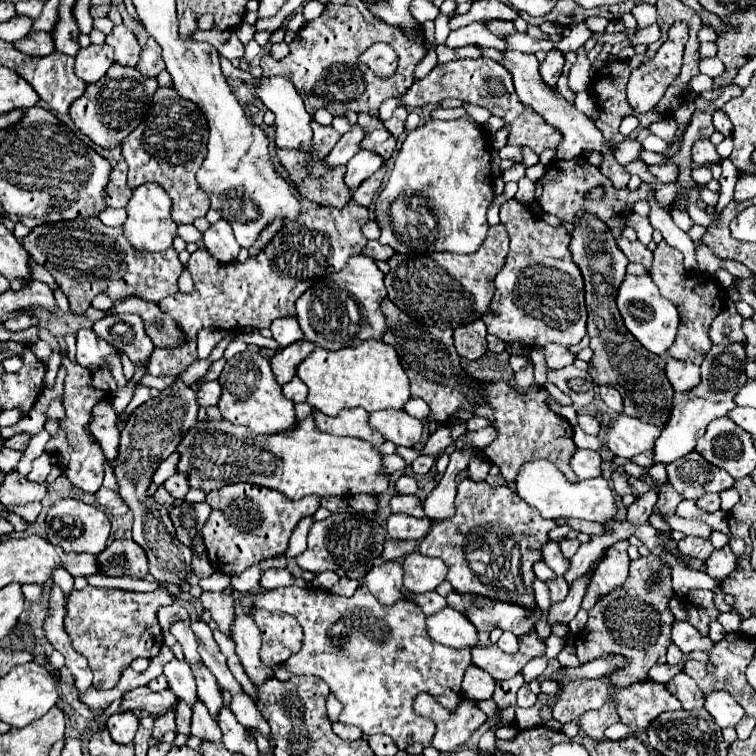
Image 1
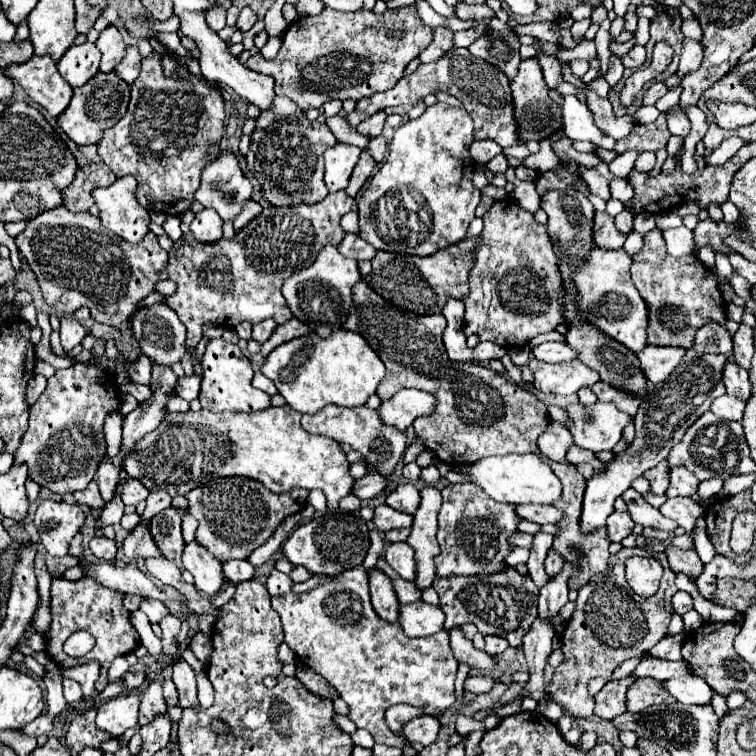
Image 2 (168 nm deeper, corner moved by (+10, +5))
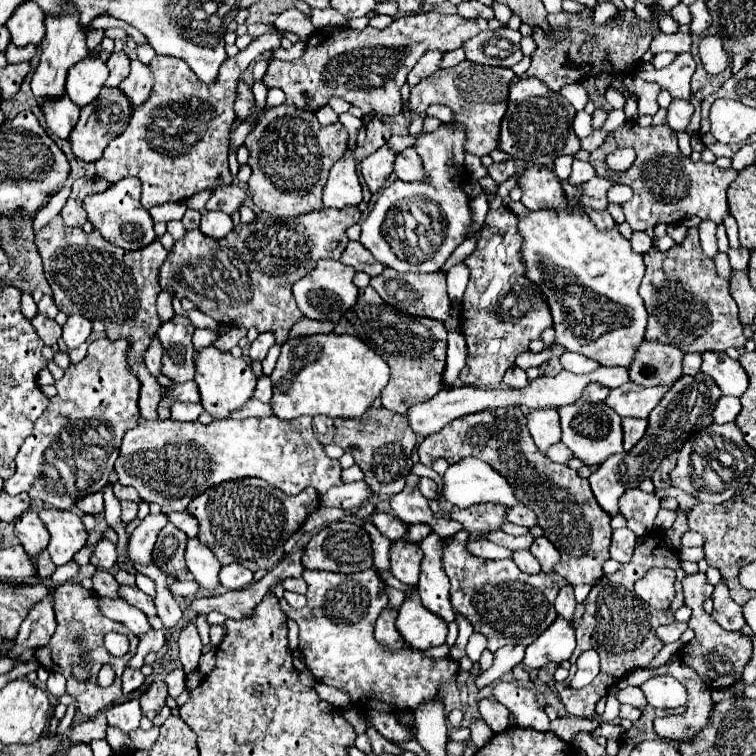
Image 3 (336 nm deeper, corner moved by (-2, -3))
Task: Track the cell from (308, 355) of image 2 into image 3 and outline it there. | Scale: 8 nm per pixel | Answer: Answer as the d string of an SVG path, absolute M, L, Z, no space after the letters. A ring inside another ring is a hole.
M314 334L286 340L270 378L274 386L270 406L274 416L282 420L320 414L330 418L360 418L388 384L390 368L356 336Z

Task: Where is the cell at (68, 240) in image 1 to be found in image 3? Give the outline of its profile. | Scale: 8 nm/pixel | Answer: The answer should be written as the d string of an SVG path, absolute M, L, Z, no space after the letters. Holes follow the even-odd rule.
M60 214L36 232L34 242L42 256L44 274L54 292L58 310L66 316L80 314L88 320L100 320L106 326L106 336L110 340L128 340L128 366L140 380L140 414L146 420L156 420L160 384L148 368L144 368L144 352L162 324L156 312L156 298L162 292L160 264L164 264L168 250L158 238L140 250L116 248L116 244L108 244L96 230L86 234L82 228L66 226Z

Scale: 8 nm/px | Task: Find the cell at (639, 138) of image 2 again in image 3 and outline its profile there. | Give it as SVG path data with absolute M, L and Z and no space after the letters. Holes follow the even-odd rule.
M628 120L624 126L608 134L604 144L590 154L590 164L602 178L610 178L612 170L606 168L604 158L618 148L632 148L636 152L634 164L620 172L620 184L626 184L634 190L630 202L622 204L626 214L626 222L632 230L648 230L656 224L672 224L682 222L686 216L696 214L702 220L712 220L714 224L722 224L728 212L728 186L736 180L738 170L734 168L718 168L706 162L692 162L690 158L682 156L678 148L676 132L668 126L650 126L642 128L634 120Z

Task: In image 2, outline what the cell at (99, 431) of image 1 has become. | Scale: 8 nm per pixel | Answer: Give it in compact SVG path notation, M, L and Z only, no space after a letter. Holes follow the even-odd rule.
M104 460L100 464L98 472L96 472L96 482L98 482L98 488L100 488L100 494L102 494L104 502L114 500L118 480L120 480L120 466L112 466L112 462Z

